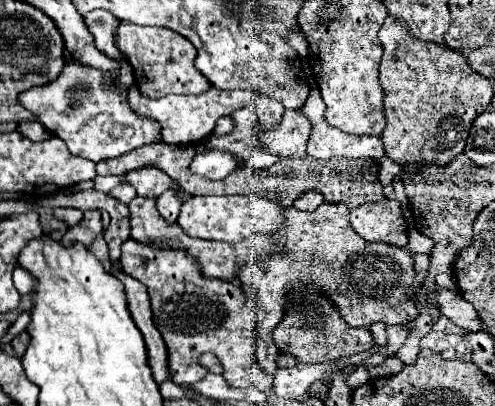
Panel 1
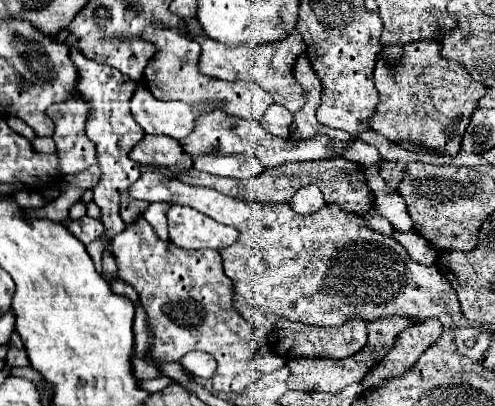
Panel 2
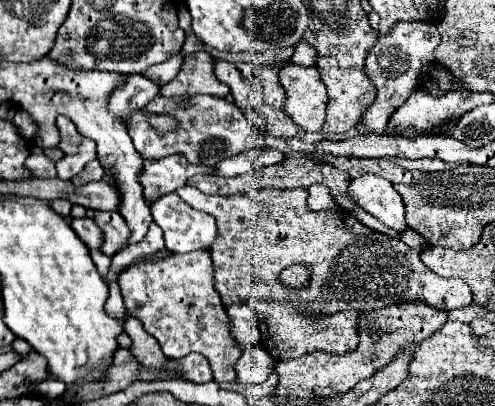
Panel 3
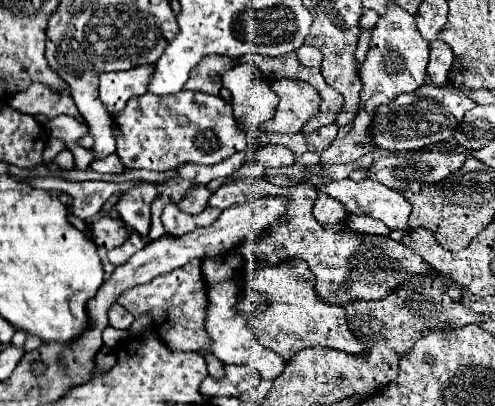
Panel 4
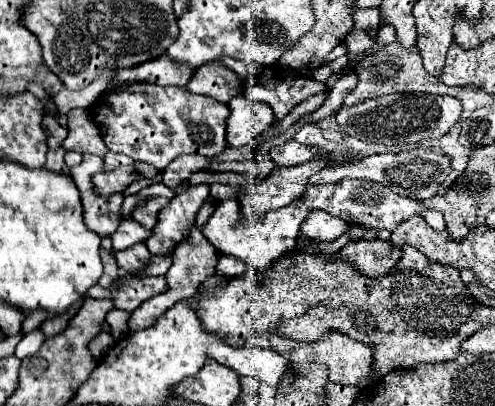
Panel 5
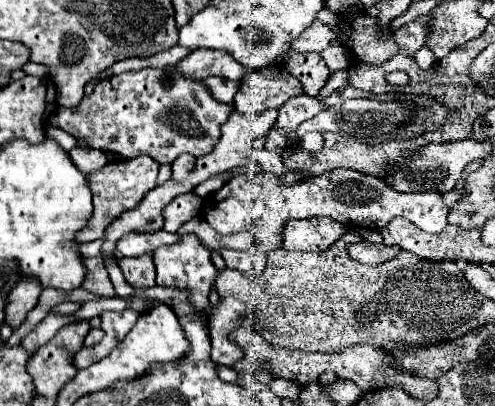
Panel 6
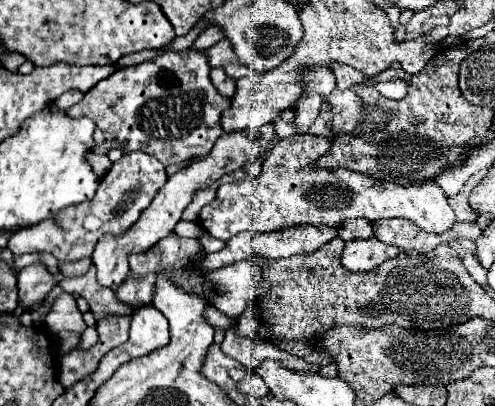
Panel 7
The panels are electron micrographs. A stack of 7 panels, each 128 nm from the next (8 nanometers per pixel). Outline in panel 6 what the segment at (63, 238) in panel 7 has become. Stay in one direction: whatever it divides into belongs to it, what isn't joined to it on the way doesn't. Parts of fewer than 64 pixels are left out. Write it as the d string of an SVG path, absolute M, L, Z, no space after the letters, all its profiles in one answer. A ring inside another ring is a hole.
M140 156L140 158L130 158L130 160L118 160L118 162L108 162L104 168L96 170L92 174L92 190L94 190L94 212L88 220L88 224L76 234L76 240L80 244L84 242L94 242L102 238L104 228L116 220L122 212L136 208L146 192L156 186L158 178L158 162L150 156Z

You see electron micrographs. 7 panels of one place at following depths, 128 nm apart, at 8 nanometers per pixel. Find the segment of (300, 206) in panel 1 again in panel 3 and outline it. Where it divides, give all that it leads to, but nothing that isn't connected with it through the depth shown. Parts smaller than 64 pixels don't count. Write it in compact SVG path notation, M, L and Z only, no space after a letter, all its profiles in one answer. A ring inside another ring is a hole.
M312 184L308 188L308 208L310 210L336 210L338 204L330 188L324 188L324 184Z

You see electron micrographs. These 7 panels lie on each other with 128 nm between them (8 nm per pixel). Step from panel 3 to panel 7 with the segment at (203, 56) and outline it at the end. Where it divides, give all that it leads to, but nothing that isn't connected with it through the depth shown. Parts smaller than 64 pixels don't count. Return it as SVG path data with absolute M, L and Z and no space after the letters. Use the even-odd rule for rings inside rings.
M212 68L212 70L210 70L210 80L212 80L212 84L218 88L218 92L220 92L222 96L228 96L228 98L234 96L234 92L236 92L236 82L234 82L230 76L226 76L226 72L224 72L222 68Z

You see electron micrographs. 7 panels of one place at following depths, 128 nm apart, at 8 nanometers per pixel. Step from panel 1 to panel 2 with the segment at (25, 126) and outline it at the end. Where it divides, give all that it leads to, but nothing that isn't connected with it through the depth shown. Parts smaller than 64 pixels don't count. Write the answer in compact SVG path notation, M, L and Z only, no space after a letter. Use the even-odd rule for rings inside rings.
M34 138L34 142L32 142L32 146L36 148L36 152L44 152L44 154L48 154L48 152L56 152L56 144L54 144L54 140L52 138Z

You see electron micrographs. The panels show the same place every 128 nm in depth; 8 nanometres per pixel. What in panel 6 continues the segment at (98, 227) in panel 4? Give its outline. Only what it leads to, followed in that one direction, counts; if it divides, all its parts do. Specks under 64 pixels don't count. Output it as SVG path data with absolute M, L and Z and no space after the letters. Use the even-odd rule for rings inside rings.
M150 232L150 234L128 234L118 242L118 250L124 258L136 258L142 256L144 252L154 252L160 244L176 244L180 240L178 234L170 232Z

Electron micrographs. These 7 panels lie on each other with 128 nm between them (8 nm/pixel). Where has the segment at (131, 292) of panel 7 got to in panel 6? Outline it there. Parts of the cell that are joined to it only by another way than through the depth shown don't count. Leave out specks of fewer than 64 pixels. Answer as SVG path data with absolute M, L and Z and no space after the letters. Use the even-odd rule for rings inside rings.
M144 254L140 258L120 258L120 270L126 282L134 288L152 288L154 286L154 262L152 254Z

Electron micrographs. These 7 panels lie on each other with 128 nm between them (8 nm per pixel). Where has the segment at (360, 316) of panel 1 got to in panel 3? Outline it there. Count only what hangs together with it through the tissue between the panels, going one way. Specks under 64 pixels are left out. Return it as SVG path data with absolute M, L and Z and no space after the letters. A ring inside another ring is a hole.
M182 186L178 190L178 196L184 198L184 202L190 204L192 208L212 214L216 218L216 226L220 232L218 240L208 250L214 264L216 292L220 292L220 298L226 306L234 302L244 304L248 300L290 300L304 314L334 314L342 310L358 312L378 310L406 300L424 300L426 304L438 310L454 310L472 302L470 288L464 280L440 278L420 260L418 250L406 246L402 240L366 228L354 216L350 216L350 212L342 208L312 212L306 206L308 198L306 188L296 190L264 188L236 196L206 196L192 186ZM292 264L306 264L310 268L312 280L308 288L296 292L286 288L278 280L280 272Z

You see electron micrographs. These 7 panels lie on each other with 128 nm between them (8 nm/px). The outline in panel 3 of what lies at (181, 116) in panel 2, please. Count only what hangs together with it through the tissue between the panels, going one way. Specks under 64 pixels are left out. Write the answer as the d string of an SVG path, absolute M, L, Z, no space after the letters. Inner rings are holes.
M152 116L150 118L152 120L152 124L156 126L156 128L160 128L162 132L170 132L170 130L176 130L176 120L174 118L170 118L170 116Z

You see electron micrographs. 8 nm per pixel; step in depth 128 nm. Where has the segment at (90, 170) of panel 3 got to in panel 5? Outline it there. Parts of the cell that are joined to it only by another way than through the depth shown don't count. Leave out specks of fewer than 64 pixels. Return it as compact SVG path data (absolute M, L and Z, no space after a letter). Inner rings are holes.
M108 152L106 158L104 158L104 168L106 170L112 170L112 168L118 168L118 166L128 166L132 164L130 158L126 158L124 154L114 154L114 152Z

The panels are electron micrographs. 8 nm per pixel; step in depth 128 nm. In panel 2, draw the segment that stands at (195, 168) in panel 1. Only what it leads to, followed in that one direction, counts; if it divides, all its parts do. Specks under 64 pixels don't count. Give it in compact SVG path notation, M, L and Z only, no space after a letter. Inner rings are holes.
M248 154L200 156L194 160L194 168L214 176L224 176L224 178L252 178L264 170L260 160Z

